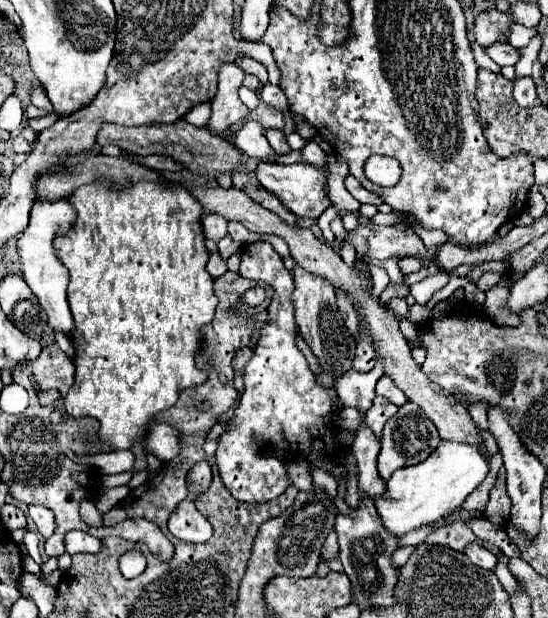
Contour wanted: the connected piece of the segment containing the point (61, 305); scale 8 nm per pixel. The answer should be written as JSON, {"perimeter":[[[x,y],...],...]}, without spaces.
{"perimeter":[[[35,200],[31,206],[31,218],[25,232],[17,238],[17,252],[21,262],[21,274],[31,288],[31,292],[39,298],[39,304],[45,308],[49,326],[53,330],[61,330],[63,334],[71,334],[73,330],[73,318],[67,302],[67,284],[69,284],[69,272],[61,264],[61,260],[55,254],[53,240],[57,234],[67,234],[67,230],[75,224],[77,212],[69,200]]]}

